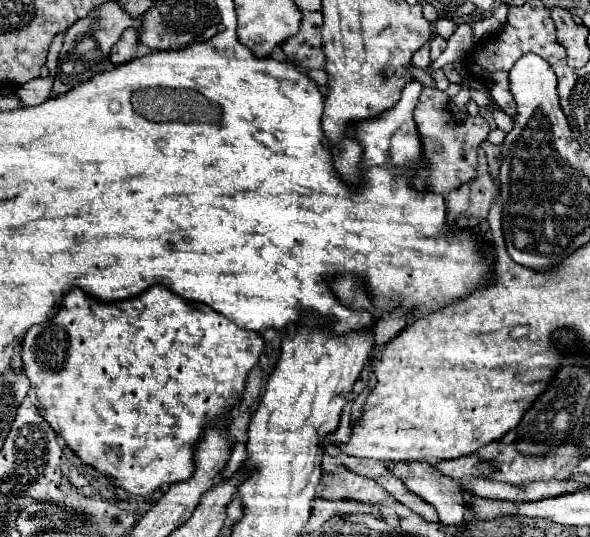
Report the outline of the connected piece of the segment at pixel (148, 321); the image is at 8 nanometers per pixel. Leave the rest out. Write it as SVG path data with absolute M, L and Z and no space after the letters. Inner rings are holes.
M155 284L153 288L147 288L143 294L127 300L117 300L117 302L99 302L97 298L89 296L81 288L73 288L69 294L65 294L59 312L53 316L53 320L47 320L43 324L31 326L23 338L23 370L31 382L31 392L35 394L35 400L39 404L39 412L45 416L49 426L67 442L67 446L89 466L99 470L105 476L111 476L113 484L131 492L131 494L141 494L147 496L153 490L165 486L165 484L175 484L181 480L187 480L195 472L195 450L197 444L201 442L201 436L205 434L207 428L219 428L223 430L225 426L231 424L231 410L239 404L247 376L249 372L257 366L259 356L265 352L265 340L259 332L249 332L237 328L231 320L221 316L219 312L213 312L211 308L197 308L185 300L181 300L177 294L169 292L169 288Z

